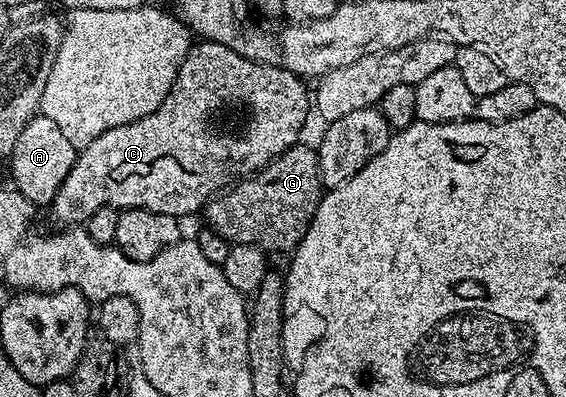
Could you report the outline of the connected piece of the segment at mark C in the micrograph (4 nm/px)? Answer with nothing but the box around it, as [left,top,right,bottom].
[50,40,310,227]

